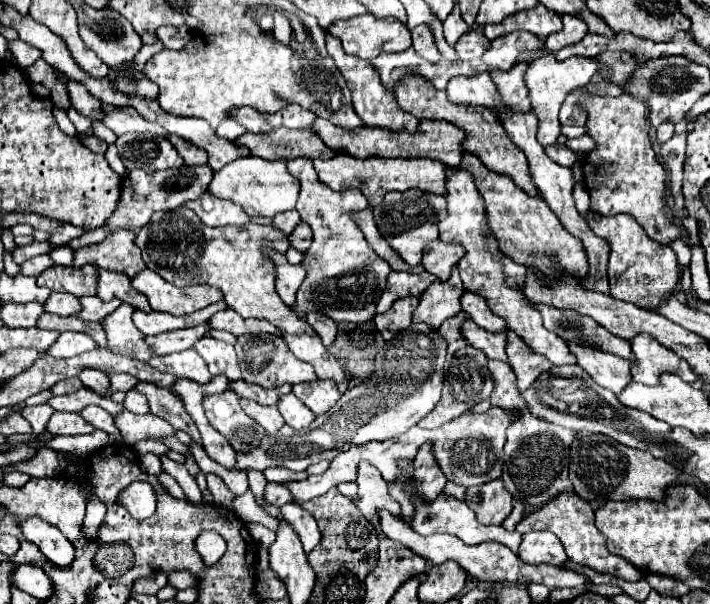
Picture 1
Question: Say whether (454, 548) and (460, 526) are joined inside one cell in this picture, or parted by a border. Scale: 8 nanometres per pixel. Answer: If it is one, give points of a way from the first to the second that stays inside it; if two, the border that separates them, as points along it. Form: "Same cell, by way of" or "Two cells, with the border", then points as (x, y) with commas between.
Two cells, with the border (418, 533), (423, 536), (447, 533), (461, 539), (466, 545), (478, 545), (478, 543), (484, 543), (484, 541), (497, 542)

